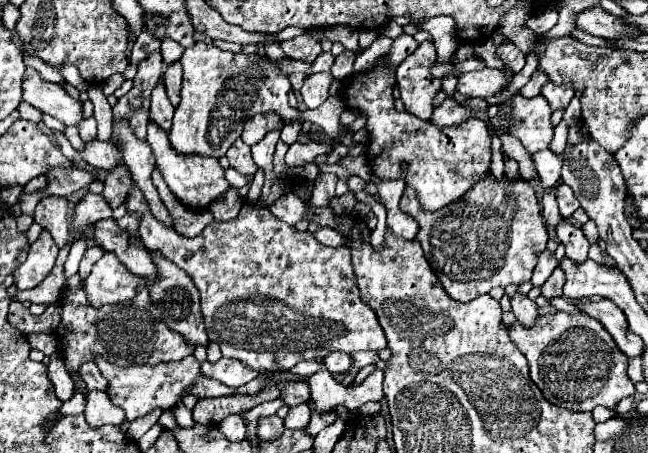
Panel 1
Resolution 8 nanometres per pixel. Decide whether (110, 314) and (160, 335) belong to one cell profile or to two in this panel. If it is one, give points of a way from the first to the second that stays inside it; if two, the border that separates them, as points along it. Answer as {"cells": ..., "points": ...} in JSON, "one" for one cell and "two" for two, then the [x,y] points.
{"cells":"one","points":[[135,323]]}

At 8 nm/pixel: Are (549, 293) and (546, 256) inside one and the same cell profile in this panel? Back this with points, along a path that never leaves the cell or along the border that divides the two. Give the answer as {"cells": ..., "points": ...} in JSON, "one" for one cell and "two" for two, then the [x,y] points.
{"cells":"two","points":[[541,287],[559,266]]}

